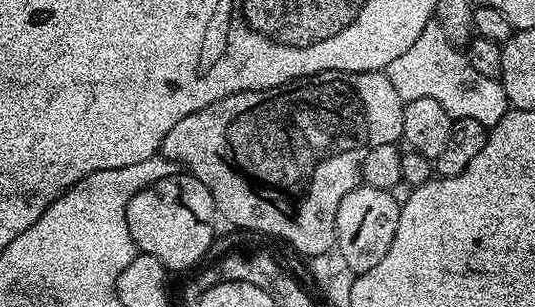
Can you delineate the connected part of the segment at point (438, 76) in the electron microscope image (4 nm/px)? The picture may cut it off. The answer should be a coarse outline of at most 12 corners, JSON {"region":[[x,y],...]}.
{"region":[[434,20],[385,73],[405,104],[437,100],[490,128],[509,109]]}

